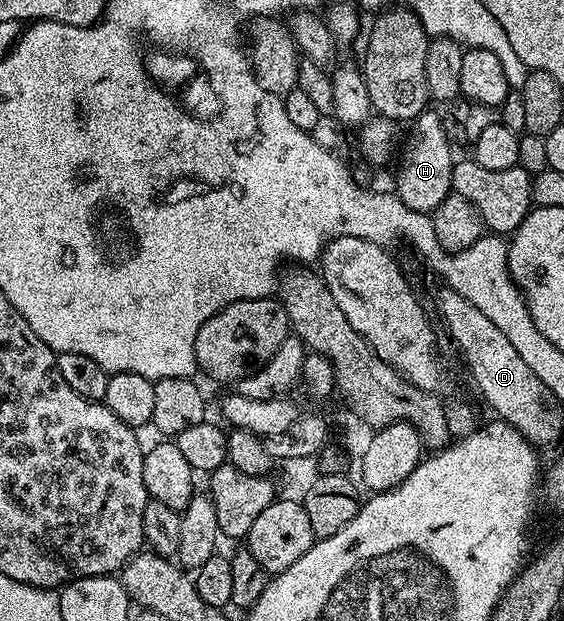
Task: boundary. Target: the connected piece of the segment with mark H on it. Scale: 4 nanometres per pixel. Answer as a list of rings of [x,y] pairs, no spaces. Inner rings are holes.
[[[426,110],[413,120],[409,129],[397,170],[395,192],[409,208],[429,214],[452,191],[455,158],[451,156],[446,123],[437,113]]]

